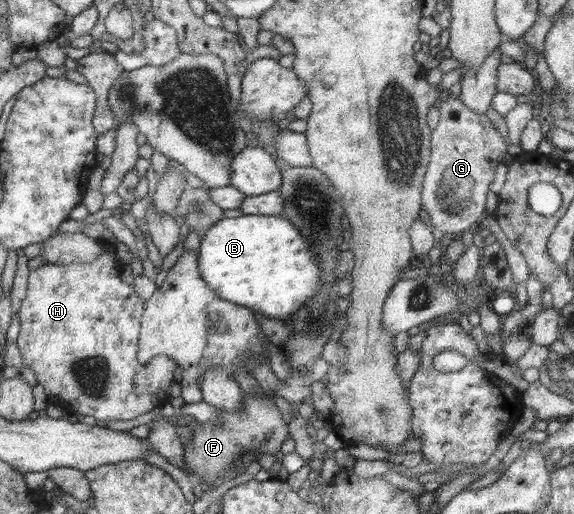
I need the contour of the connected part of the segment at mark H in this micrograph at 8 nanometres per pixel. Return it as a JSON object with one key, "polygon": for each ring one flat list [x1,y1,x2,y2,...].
{"polygon":[[103,243,103,245,104,251,102,251,102,255,98,255,98,259,94,263,88,263,86,265,72,264,69,266,43,263,37,269,31,269,27,280,27,295,22,300,20,311,18,312,18,316,20,317,20,334,17,338,17,345,22,355,23,363,34,372,36,380,38,380,37,384,44,386,46,394,51,396,50,404,61,406,62,409,74,413,77,416,81,414,82,416,94,416,97,421,100,420,100,422,106,422,112,425,114,420,132,420,136,416,160,408,169,400,166,390,175,381,178,381,179,368,169,356,160,354,155,356,154,359,149,360,146,364,142,364,137,359,137,350,139,347,138,328,142,326,140,325,140,316,143,316,142,312,145,312,146,300,136,296,132,285,126,286,120,280,120,272,114,270,114,268,120,268,122,264,114,256,114,246,110,246,110,243]]}

